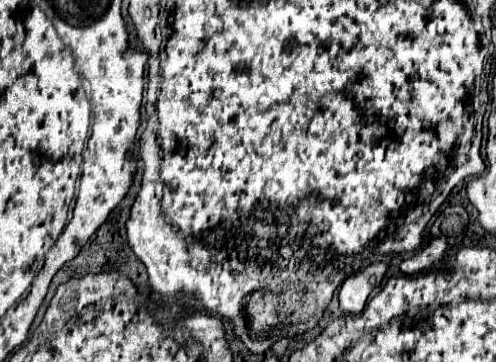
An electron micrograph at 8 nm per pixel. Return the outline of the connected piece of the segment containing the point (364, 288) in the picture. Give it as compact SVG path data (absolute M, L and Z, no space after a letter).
M376 263L376 265L366 267L362 273L348 277L340 287L340 295L338 295L340 309L348 315L358 315L364 309L366 299L372 293L372 289L380 285L384 273L386 273L386 265Z

